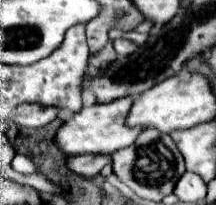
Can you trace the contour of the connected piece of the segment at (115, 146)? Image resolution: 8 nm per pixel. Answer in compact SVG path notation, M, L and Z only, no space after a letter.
M84 88L82 90L82 111L78 111L72 119L64 121L60 125L60 129L54 135L54 143L66 153L66 155L84 155L84 153L92 153L92 155L112 155L122 147L132 145L132 141L138 137L138 133L142 129L128 129L124 125L124 117L128 115L128 109L132 105L134 99L124 97L120 101L110 101L110 103L96 103L92 89Z

